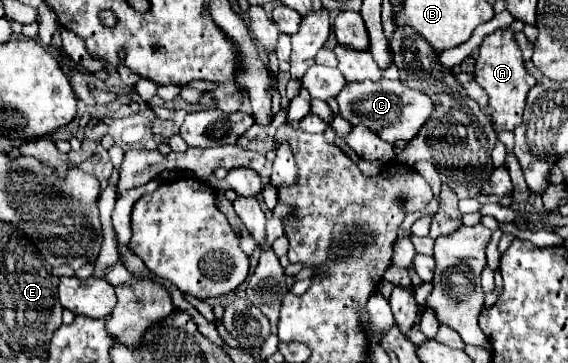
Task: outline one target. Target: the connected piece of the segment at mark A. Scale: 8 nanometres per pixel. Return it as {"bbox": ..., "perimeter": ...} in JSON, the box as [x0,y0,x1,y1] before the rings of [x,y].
{"bbox":[474,30,536,132],"perimeter":[[[496,30],[492,34],[488,34],[484,38],[484,42],[480,44],[480,54],[476,60],[476,70],[474,70],[474,80],[486,90],[488,98],[490,98],[490,118],[492,118],[492,126],[498,132],[504,130],[514,130],[516,126],[522,124],[522,112],[524,112],[524,104],[526,104],[526,96],[528,90],[536,84],[536,78],[530,76],[524,70],[524,60],[522,60],[522,52],[514,40],[514,32],[512,30]]]}

